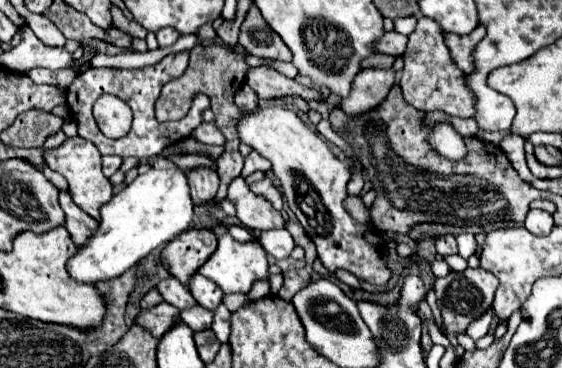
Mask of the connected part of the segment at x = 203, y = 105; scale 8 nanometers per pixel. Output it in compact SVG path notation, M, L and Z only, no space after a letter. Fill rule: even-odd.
M179 52L179 54L169 54L159 64L147 66L147 68L141 68L141 70L91 68L87 72L81 72L73 80L73 84L67 88L67 106L69 106L69 112L71 112L73 120L77 122L79 136L85 138L85 140L89 140L89 142L93 142L101 154L117 154L121 158L127 158L127 156L137 156L137 158L157 156L165 148L169 148L169 146L173 146L173 144L189 138L191 132L203 122L201 114L203 114L203 110L209 108L209 98L207 96L197 96L193 100L191 112L183 120L177 120L177 122L161 124L161 122L155 120L155 110L153 110L163 84L167 84L173 78L179 78L187 70L187 62L189 62L189 52ZM101 94L113 94L113 96L125 100L129 104L129 108L133 110L133 126L131 126L131 130L129 130L127 136L123 136L119 140L111 140L111 138L105 138L101 134L101 130L97 128L97 122L93 120L91 108L93 108L93 102Z

